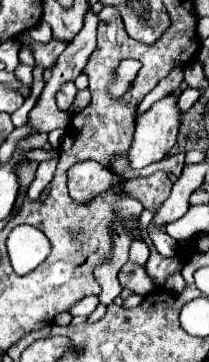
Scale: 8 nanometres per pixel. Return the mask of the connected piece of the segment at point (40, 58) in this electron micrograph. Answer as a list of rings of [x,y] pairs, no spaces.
[[[49,41],[47,45],[39,45],[39,43],[31,43],[33,47],[33,57],[35,57],[35,67],[41,69],[49,69],[53,67],[53,63],[57,61],[59,53],[67,47],[67,45],[59,45],[59,41]]]

